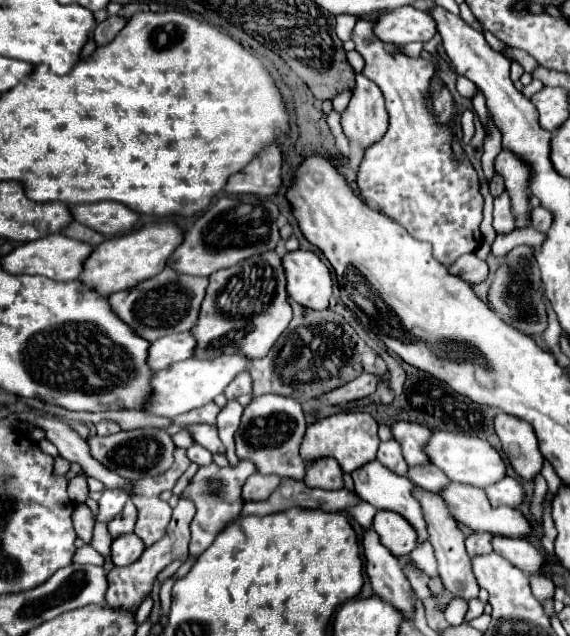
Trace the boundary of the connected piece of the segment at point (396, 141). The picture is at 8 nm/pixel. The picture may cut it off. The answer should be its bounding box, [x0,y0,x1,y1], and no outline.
[352,19,484,267]

